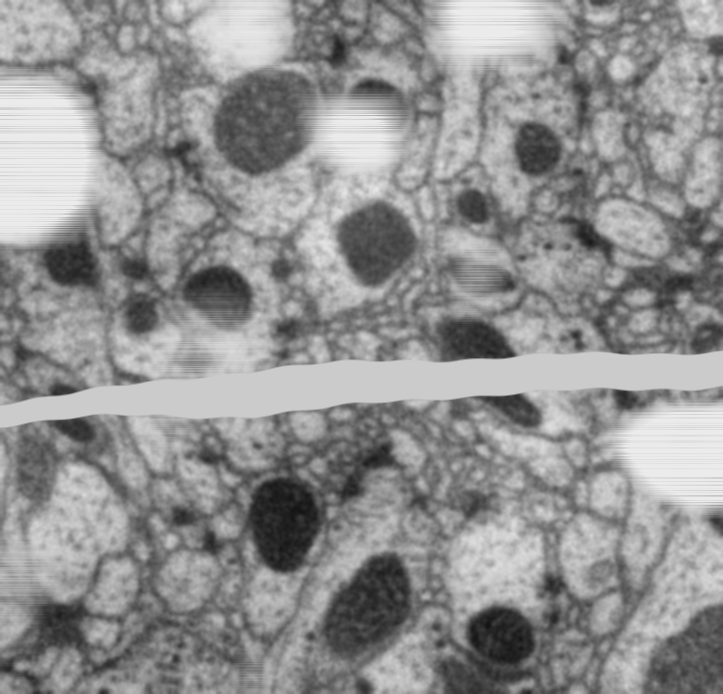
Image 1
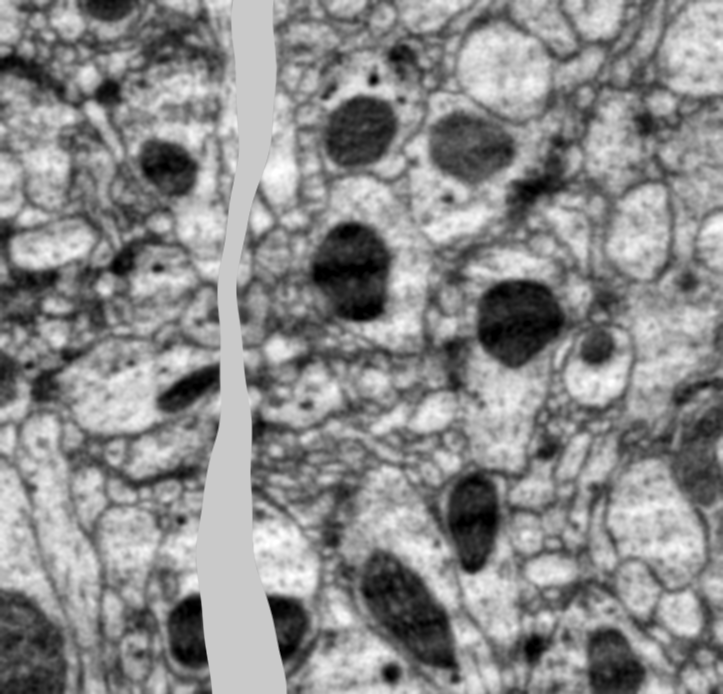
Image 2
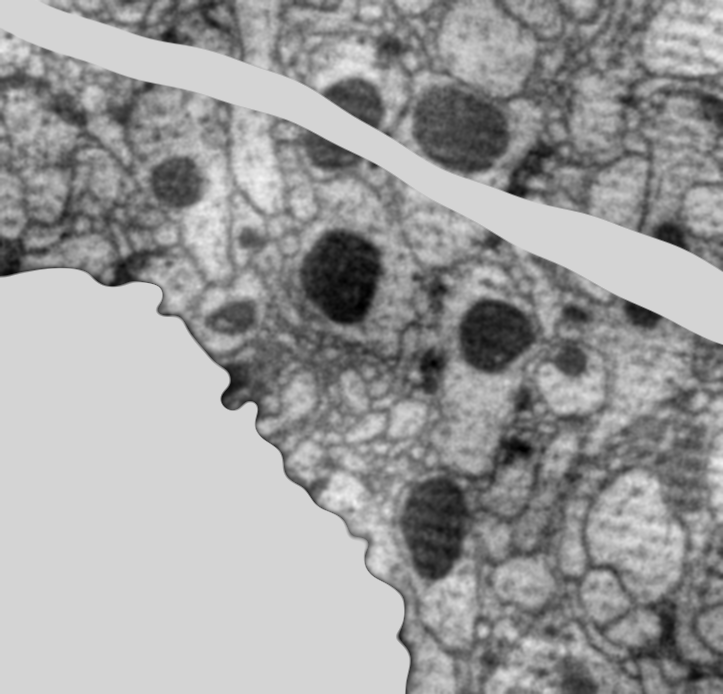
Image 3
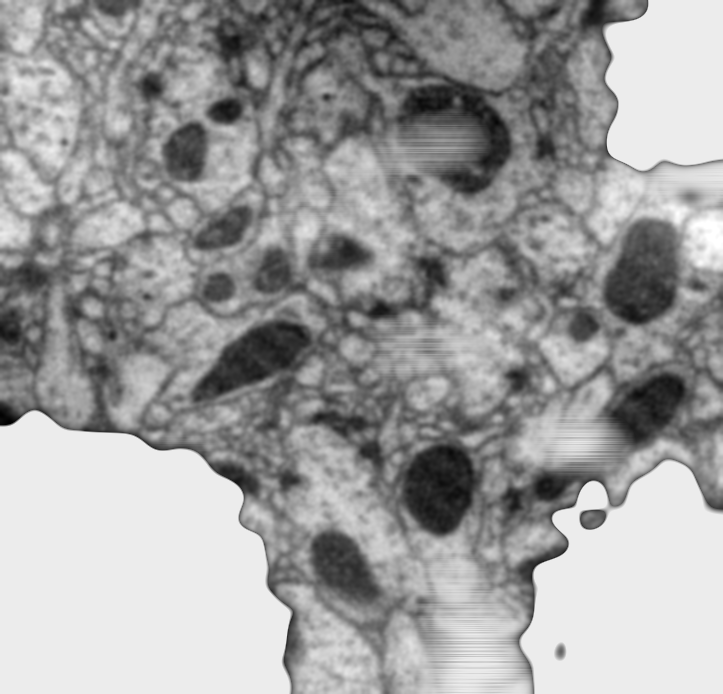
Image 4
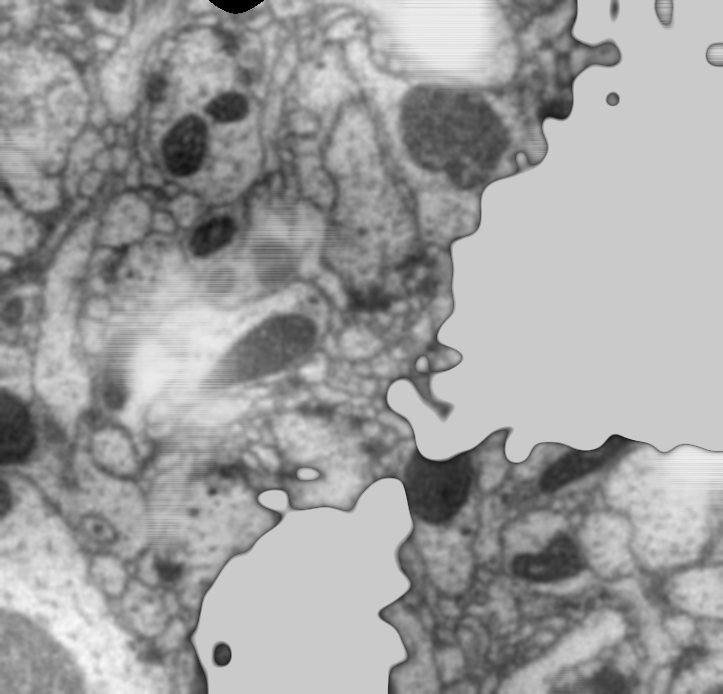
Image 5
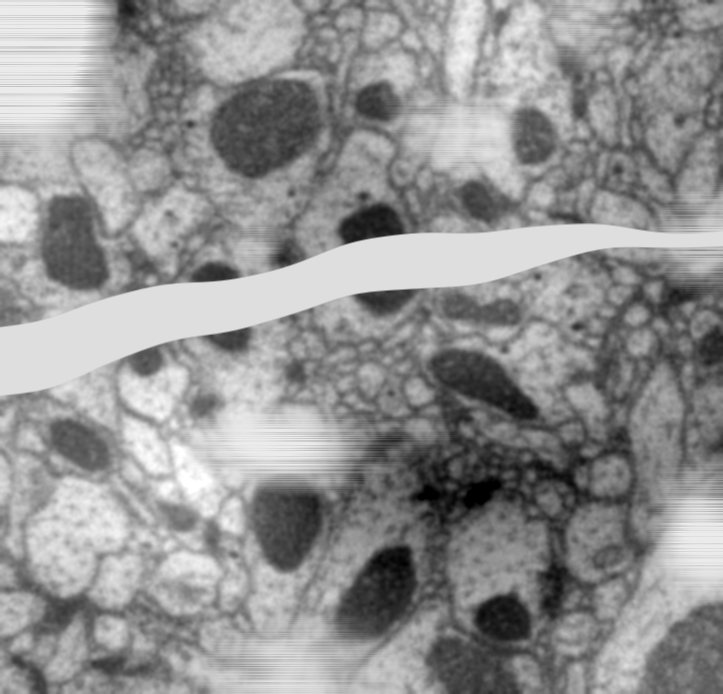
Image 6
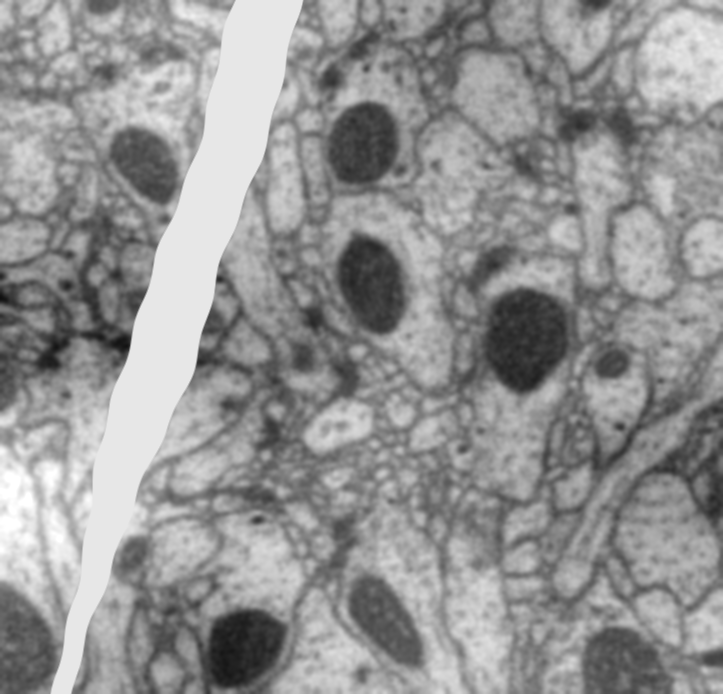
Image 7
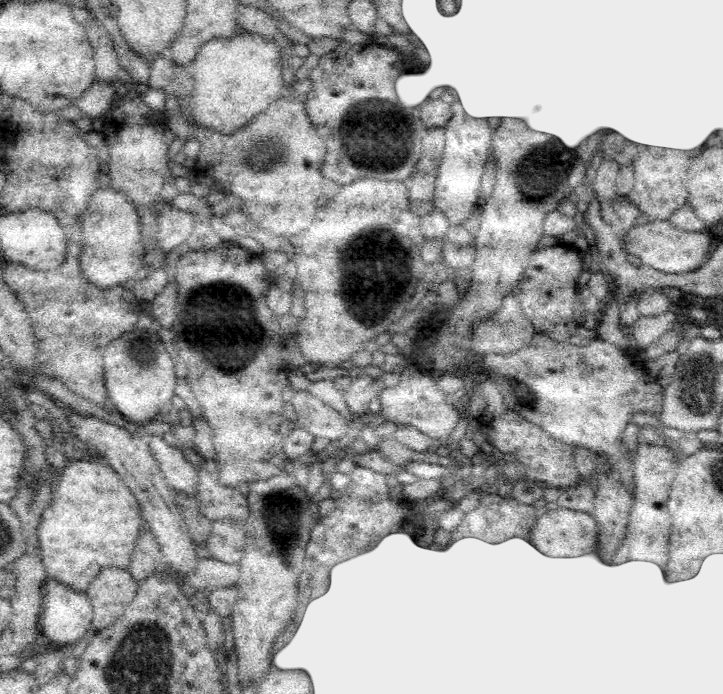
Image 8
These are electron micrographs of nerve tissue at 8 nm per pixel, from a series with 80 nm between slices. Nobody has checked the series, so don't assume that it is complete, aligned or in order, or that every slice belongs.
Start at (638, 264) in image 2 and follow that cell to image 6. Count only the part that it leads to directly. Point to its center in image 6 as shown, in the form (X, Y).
(101, 167)

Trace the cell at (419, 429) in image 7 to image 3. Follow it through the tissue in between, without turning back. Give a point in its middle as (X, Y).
(407, 417)

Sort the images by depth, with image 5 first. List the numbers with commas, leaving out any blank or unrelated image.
5, 4, 6, 1, 3, 2, 8, 7

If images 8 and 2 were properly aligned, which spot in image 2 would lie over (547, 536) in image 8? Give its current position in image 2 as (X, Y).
(153, 535)

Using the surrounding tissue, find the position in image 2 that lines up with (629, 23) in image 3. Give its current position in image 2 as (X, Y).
(649, 33)

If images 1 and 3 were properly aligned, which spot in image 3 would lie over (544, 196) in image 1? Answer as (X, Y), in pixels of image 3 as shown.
(171, 227)

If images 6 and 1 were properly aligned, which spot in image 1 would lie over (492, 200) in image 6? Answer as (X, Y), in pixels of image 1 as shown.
(495, 205)

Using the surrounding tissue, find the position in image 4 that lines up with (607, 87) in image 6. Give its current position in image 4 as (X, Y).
(111, 110)

